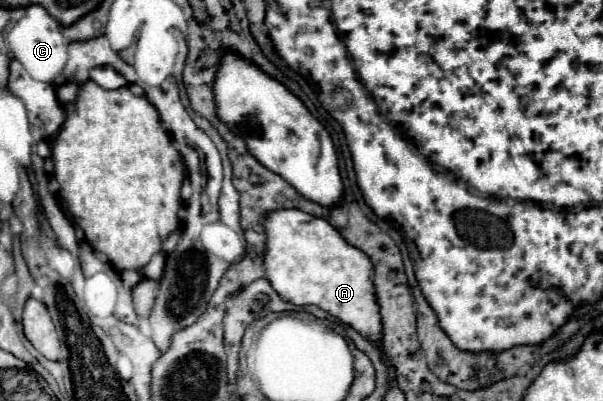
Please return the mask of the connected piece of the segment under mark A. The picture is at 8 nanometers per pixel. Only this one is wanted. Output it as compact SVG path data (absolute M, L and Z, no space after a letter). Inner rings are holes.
M281 209L269 213L265 219L265 229L267 229L267 255L265 255L267 277L271 285L275 285L275 291L285 301L293 305L317 305L319 309L337 317L341 323L351 325L365 339L373 343L379 343L383 339L381 311L373 285L373 263L367 253L349 245L327 219L313 217L301 209Z

